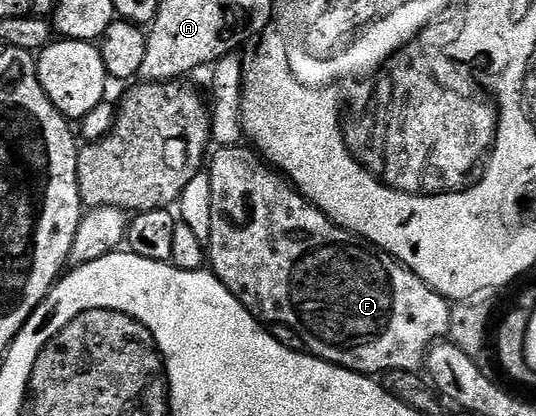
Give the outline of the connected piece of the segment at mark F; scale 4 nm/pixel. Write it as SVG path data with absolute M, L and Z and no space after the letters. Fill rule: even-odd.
M238 145L214 150L207 168L211 177L211 235L210 243L207 246L207 263L213 274L216 275L217 280L254 317L269 325L282 323L291 329L295 329L295 333L299 333L299 337L303 337L305 351L308 354L323 360L325 363L334 363L336 367L356 371L358 375L381 377L384 376L386 371L420 372L426 366L429 348L434 343L444 340L449 334L449 322L451 321L449 300L444 299L439 293L435 293L435 289L427 286L415 273L411 273L411 269L407 269L397 260L392 259L383 249L374 247L367 240L360 239L358 235L353 235L347 229L332 223L314 203L309 202L289 182L282 172L266 163L252 146Z

